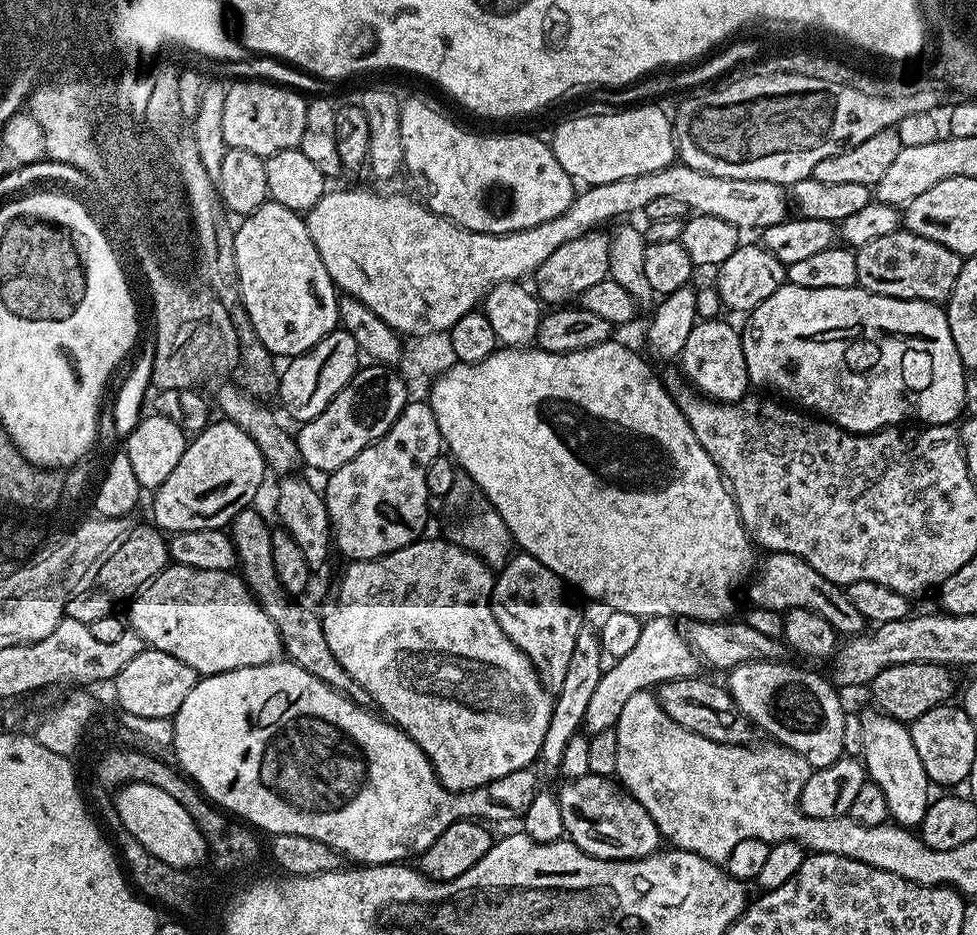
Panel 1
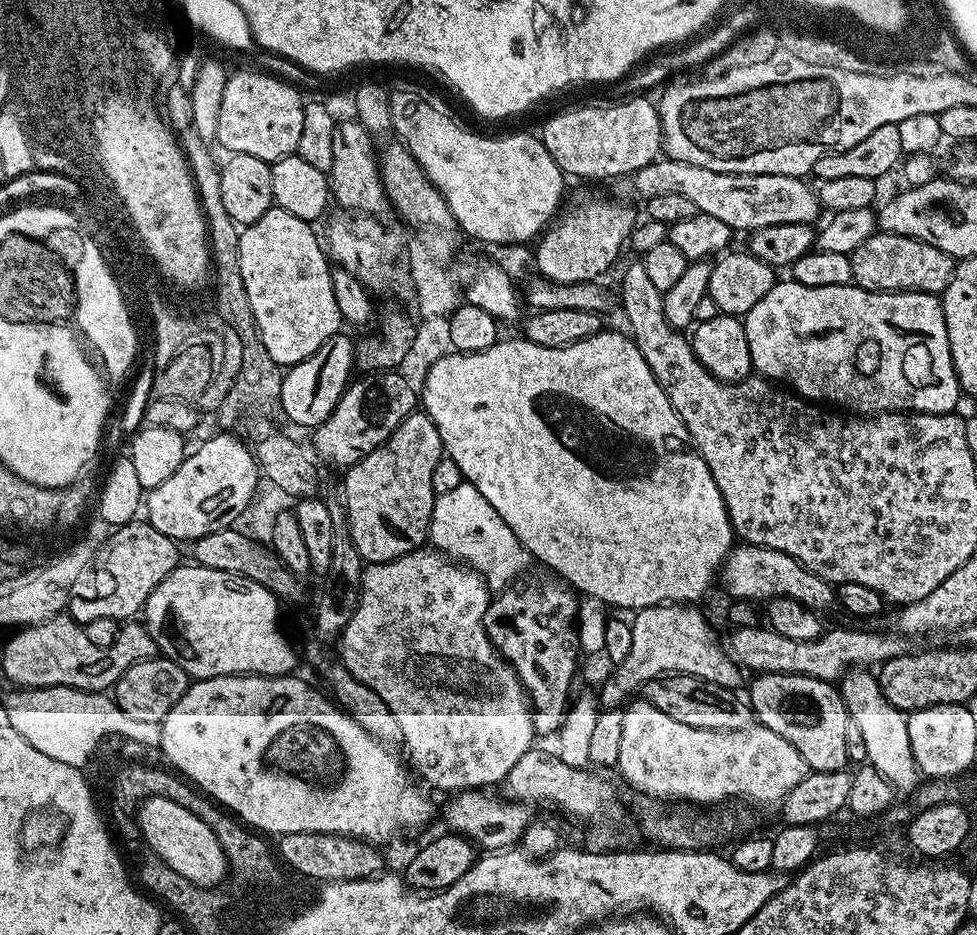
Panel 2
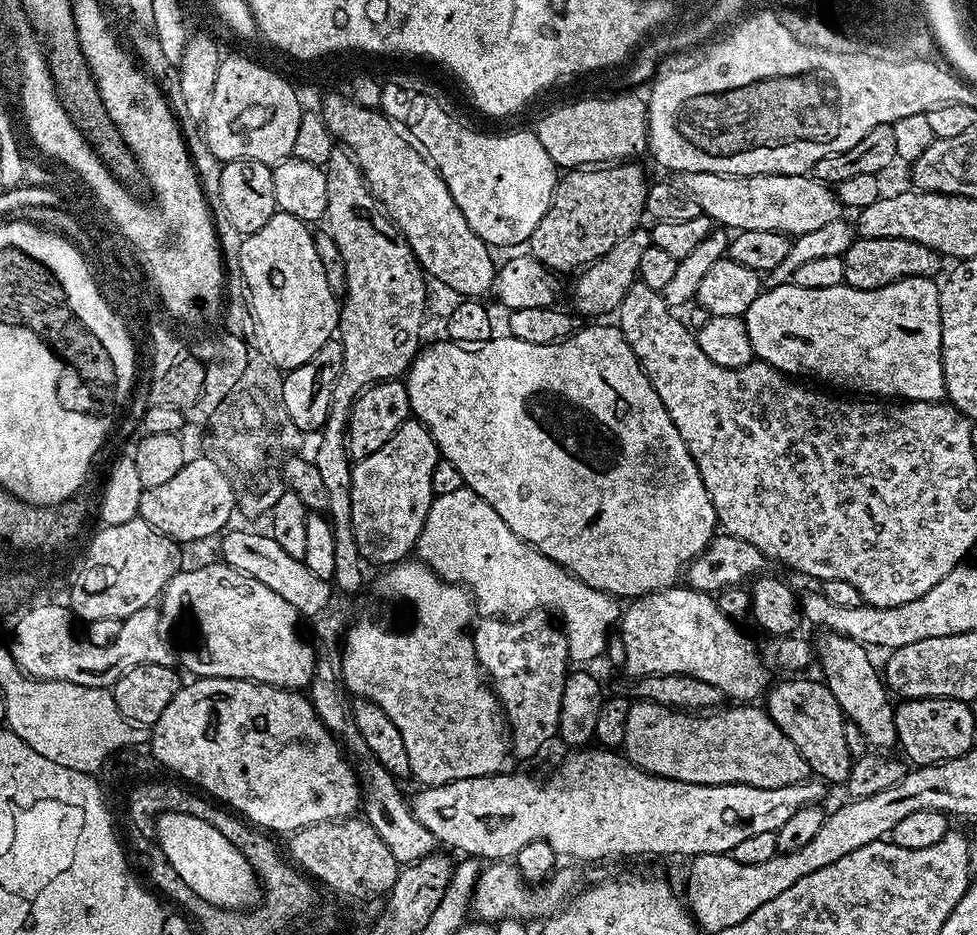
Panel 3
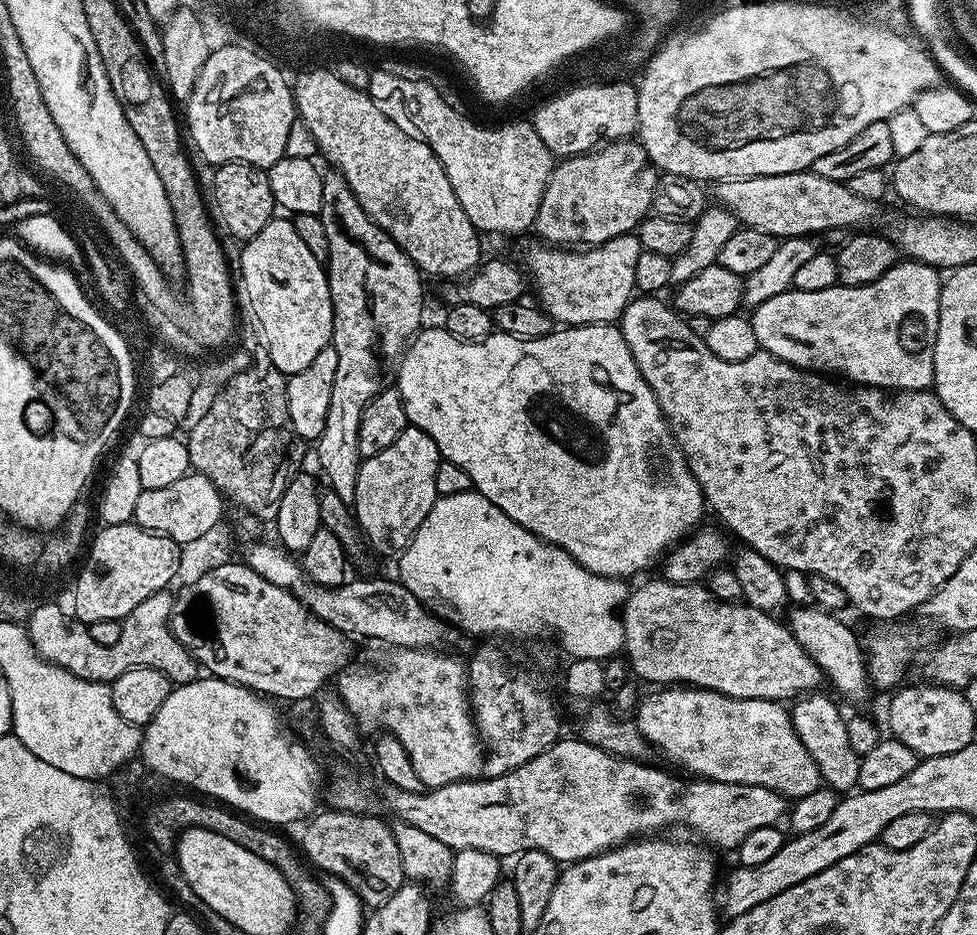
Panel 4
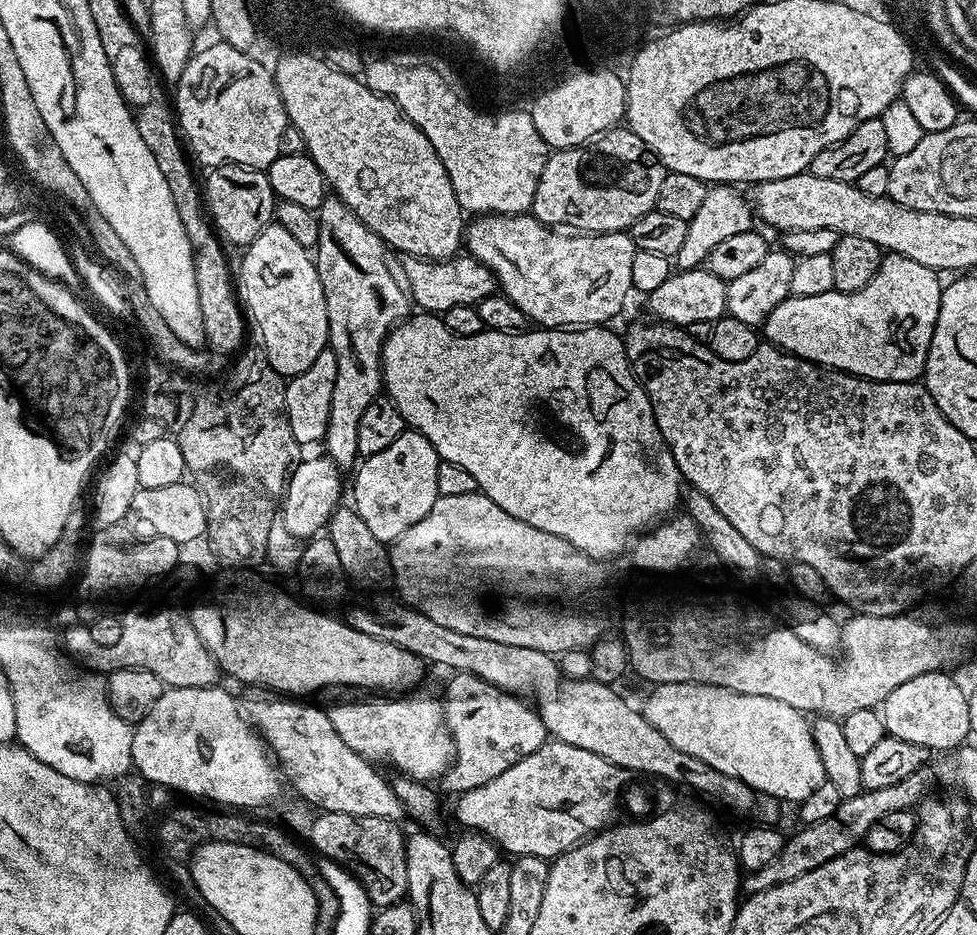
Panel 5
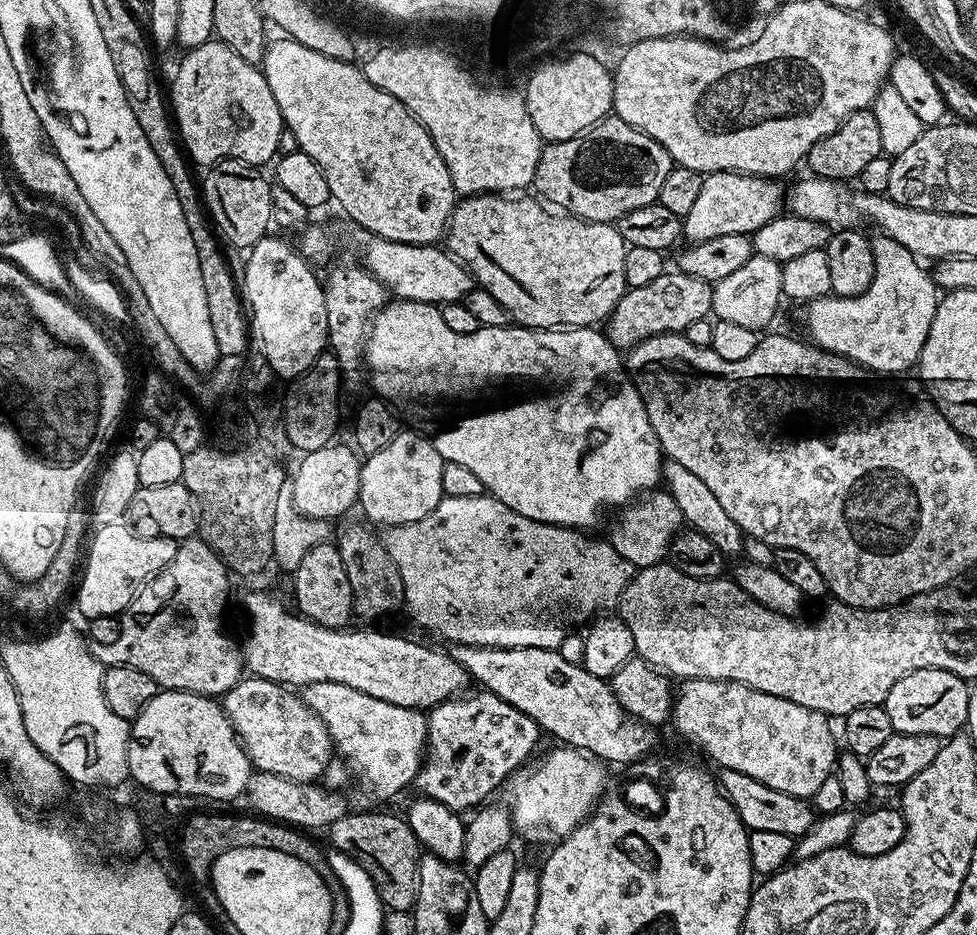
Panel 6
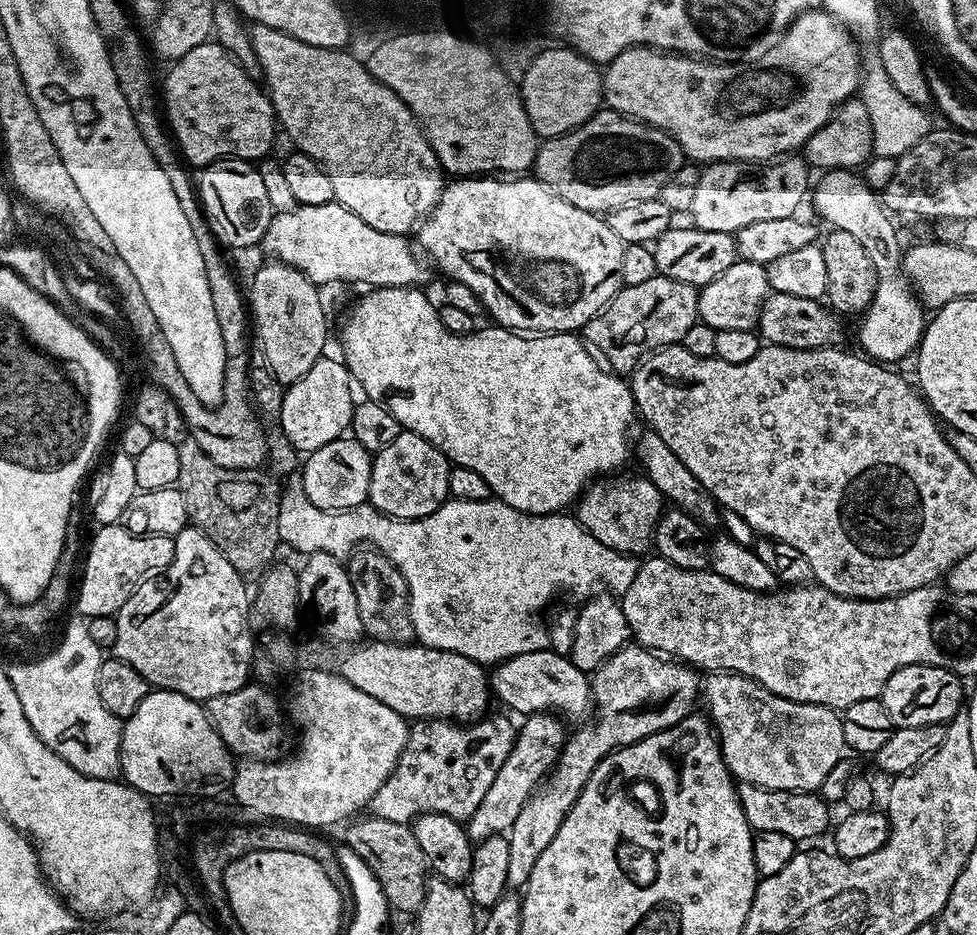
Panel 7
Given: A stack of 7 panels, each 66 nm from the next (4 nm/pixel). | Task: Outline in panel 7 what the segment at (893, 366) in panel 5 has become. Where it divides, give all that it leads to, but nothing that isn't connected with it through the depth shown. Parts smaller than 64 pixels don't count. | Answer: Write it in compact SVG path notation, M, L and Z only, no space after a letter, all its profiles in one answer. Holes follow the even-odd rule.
M834 168L823 173L820 181L815 181L810 192L810 204L816 207L816 212L828 223L828 226L838 230L846 230L846 234L854 234L862 246L866 246L866 254L870 254L870 262L876 267L876 293L870 302L870 306L859 317L860 320L860 344L863 355L877 362L892 362L888 360L900 360L903 356L911 357L920 346L920 340L924 336L926 323L926 309L920 303L909 279L904 275L903 263L905 249L900 248L900 236L896 233L896 224L887 208L884 207L881 197L873 192L864 182L863 175L847 168Z

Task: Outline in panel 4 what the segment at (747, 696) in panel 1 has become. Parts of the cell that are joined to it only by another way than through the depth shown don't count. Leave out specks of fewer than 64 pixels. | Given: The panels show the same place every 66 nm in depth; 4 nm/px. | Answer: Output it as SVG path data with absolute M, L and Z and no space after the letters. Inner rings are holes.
M816 690L811 694L805 694L791 705L792 725L798 738L802 738L802 746L806 746L810 758L814 758L821 781L827 787L833 788L837 794L848 794L858 785L858 766L861 757L854 750L854 746L850 746L850 734L846 734L848 721L845 713L840 713L839 706L822 693L823 691Z

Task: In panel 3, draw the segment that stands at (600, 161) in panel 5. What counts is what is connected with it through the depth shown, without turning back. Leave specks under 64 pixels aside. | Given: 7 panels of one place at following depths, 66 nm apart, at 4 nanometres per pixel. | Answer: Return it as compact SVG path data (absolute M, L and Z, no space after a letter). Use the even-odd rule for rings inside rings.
M636 162L585 166L565 171L557 179L552 201L530 241L530 255L553 272L575 273L600 260L622 238L641 227L650 177Z

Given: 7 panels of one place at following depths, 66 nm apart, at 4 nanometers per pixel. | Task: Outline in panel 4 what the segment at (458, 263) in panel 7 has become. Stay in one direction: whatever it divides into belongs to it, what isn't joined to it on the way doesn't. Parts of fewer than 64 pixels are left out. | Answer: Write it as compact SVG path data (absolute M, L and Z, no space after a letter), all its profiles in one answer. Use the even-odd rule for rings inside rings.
M636 234L610 238L605 244L589 247L587 250L565 250L560 246L539 246L528 252L526 276L536 287L539 307L552 317L560 326L578 324L610 324L619 321L620 315L634 298L634 266L638 263L638 254L642 251L640 237Z

